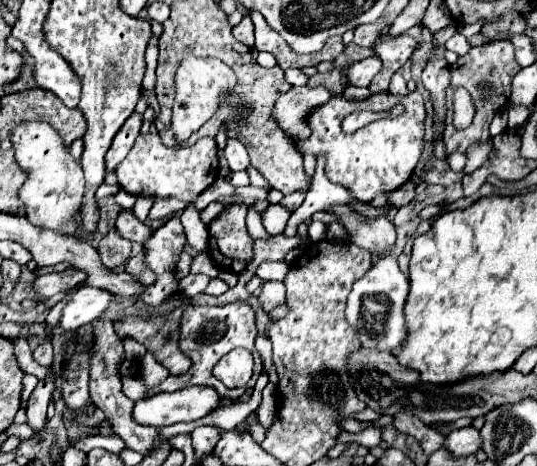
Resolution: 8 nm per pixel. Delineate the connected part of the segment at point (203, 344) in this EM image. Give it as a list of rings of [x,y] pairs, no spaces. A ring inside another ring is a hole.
[[[229,303],[229,305],[223,305],[223,307],[191,307],[191,309],[187,309],[185,311],[185,319],[183,319],[183,329],[181,329],[181,349],[187,351],[187,355],[193,361],[193,367],[185,375],[179,375],[179,377],[169,375],[167,381],[157,385],[157,387],[153,387],[147,393],[147,397],[155,395],[155,393],[161,393],[161,391],[179,391],[179,389],[185,389],[185,387],[191,387],[191,385],[209,385],[209,387],[217,389],[219,395],[225,395],[225,397],[231,397],[231,399],[239,399],[245,389],[251,389],[255,385],[255,381],[257,381],[257,377],[261,375],[261,369],[263,369],[261,355],[255,353],[255,337],[257,337],[255,313],[245,303]],[[235,347],[245,347],[245,349],[249,349],[253,353],[255,369],[253,369],[251,381],[245,387],[241,387],[241,389],[227,389],[211,371],[213,371],[215,363],[223,355],[233,351]]]

